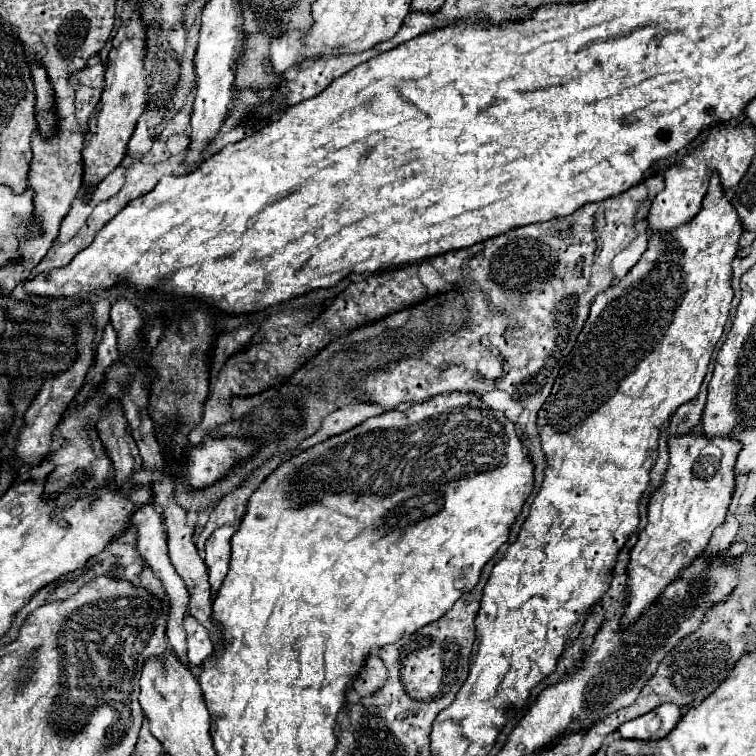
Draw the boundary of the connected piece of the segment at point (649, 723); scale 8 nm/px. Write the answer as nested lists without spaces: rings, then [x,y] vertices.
[[[661,704],[653,712],[647,712],[635,720],[621,724],[617,730],[621,738],[647,738],[657,740],[669,734],[681,718],[681,708],[675,704]]]

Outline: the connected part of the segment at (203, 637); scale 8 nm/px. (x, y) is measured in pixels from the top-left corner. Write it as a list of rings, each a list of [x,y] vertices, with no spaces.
[[[191,614],[185,616],[183,626],[187,630],[187,648],[189,648],[187,658],[189,658],[189,664],[201,664],[213,652],[213,642],[209,638],[209,632]]]

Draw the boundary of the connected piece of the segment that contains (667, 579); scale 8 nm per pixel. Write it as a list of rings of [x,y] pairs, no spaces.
[[[693,434],[693,436],[669,438],[669,468],[665,472],[663,486],[661,486],[661,490],[655,492],[655,496],[651,496],[651,502],[647,506],[649,522],[647,522],[645,530],[639,534],[637,544],[629,552],[629,564],[627,564],[629,602],[627,602],[625,614],[621,618],[625,628],[635,624],[645,614],[645,610],[651,608],[661,598],[665,588],[671,582],[675,582],[681,576],[681,572],[693,564],[695,556],[699,556],[705,550],[713,530],[723,524],[725,514],[731,504],[733,488],[735,488],[733,466],[735,466],[739,448],[741,448],[741,444],[737,444],[735,440],[729,440],[729,438],[721,438],[721,436],[705,438],[703,434]]]

